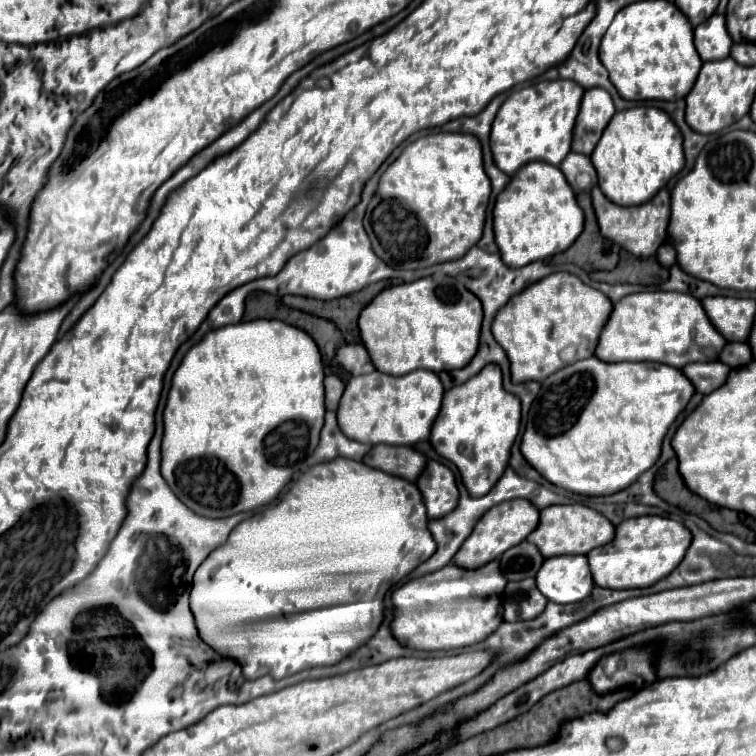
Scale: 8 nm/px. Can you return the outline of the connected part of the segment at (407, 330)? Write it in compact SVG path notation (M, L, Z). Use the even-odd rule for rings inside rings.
M452 276L420 278L382 290L358 318L360 338L378 372L404 376L424 368L432 372L464 368L476 354L482 326L482 304Z

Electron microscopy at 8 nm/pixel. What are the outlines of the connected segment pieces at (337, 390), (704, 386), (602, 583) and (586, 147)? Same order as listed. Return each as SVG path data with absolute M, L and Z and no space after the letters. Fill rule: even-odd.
M326 376L324 380L324 390L326 390L326 410L336 410L338 408L338 402L340 402L340 396L344 392L344 384L338 376Z
M692 362L682 368L684 376L692 382L694 390L700 394L708 394L720 388L720 384L724 384L728 376L728 370L730 368L720 362Z
M662 516L628 518L616 526L614 538L608 546L594 548L586 554L594 584L600 588L646 588L662 580L680 564L690 544L690 532L676 520Z
M588 88L582 96L580 116L574 124L572 152L590 156L614 112L614 102L604 88Z

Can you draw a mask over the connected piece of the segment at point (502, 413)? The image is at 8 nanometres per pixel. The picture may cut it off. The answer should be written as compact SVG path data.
M486 364L476 376L472 376L464 384L444 392L440 414L436 416L436 422L432 424L430 444L442 458L450 460L458 468L462 484L466 486L468 494L476 498L492 490L492 484L496 484L496 480L500 478L500 472L504 472L504 468L508 466L508 452L518 436L518 430L520 430L520 400L502 388L500 368L496 364Z

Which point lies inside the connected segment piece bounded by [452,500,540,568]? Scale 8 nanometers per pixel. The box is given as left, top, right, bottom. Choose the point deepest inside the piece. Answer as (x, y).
(508, 524)

